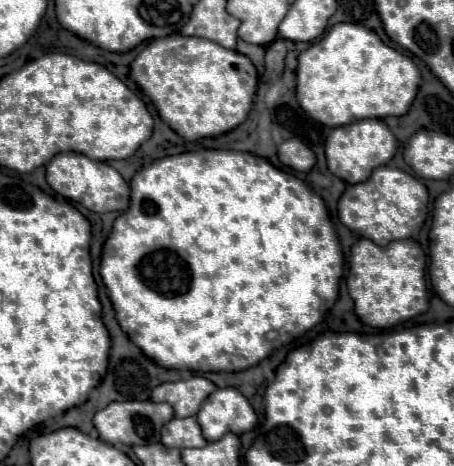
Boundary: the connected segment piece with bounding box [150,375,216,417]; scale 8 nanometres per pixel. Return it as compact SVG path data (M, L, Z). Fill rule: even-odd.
M190 377L176 383L162 383L152 389L150 399L160 403L170 403L176 417L190 417L196 415L202 401L216 389L212 381L206 377Z

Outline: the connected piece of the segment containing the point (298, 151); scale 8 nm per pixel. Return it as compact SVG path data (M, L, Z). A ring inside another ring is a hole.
M286 139L278 145L278 159L282 165L296 171L310 171L316 163L314 153L300 139Z

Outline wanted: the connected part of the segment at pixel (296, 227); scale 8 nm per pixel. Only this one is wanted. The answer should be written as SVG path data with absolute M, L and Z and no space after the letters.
M204 149L170 155L140 169L130 181L130 207L124 211L112 227L110 237L102 249L100 275L108 289L110 301L116 311L116 321L122 331L138 345L144 355L166 369L190 369L198 373L206 371L244 371L266 359L274 349L282 347L288 335L304 335L332 309L338 297L338 281L342 277L344 255L330 223L322 197L306 187L298 177L280 171L270 161L245 153L225 149Z

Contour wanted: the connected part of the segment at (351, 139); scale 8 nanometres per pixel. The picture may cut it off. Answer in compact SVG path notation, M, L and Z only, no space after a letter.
M362 119L344 127L332 129L326 139L326 161L330 173L346 183L362 183L372 169L386 165L396 153L396 137L382 119Z

